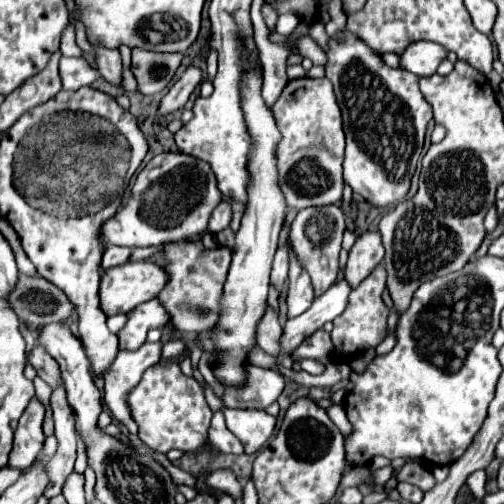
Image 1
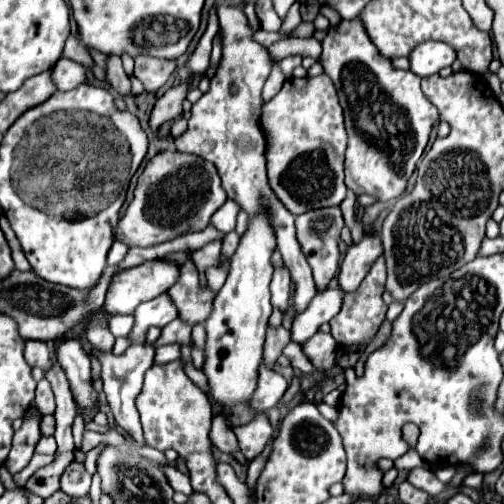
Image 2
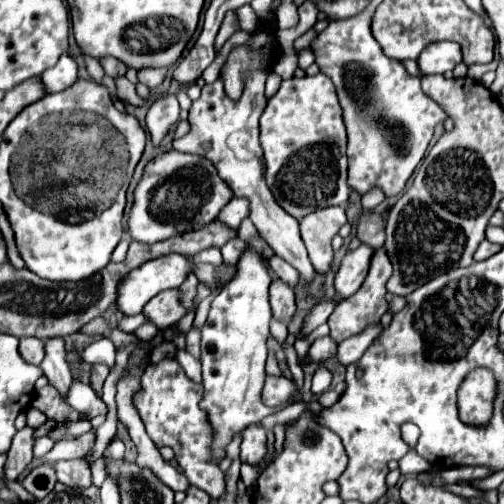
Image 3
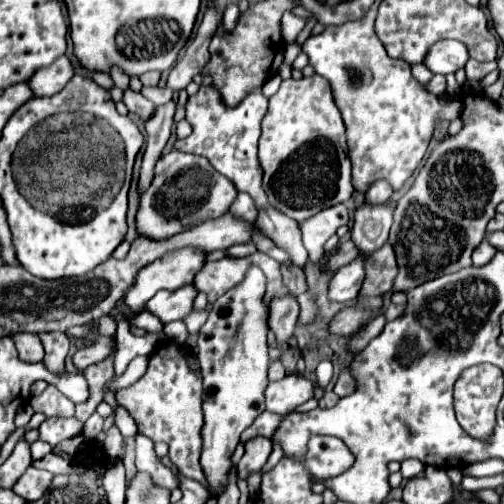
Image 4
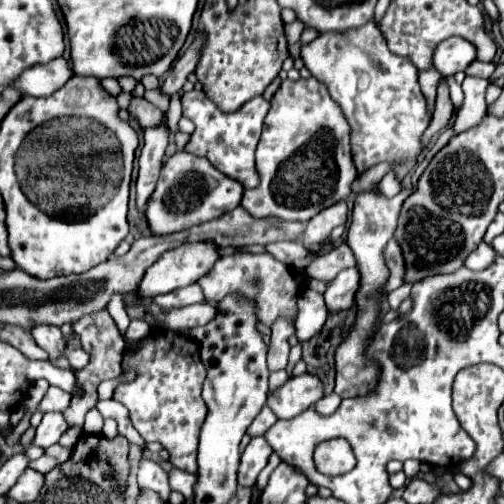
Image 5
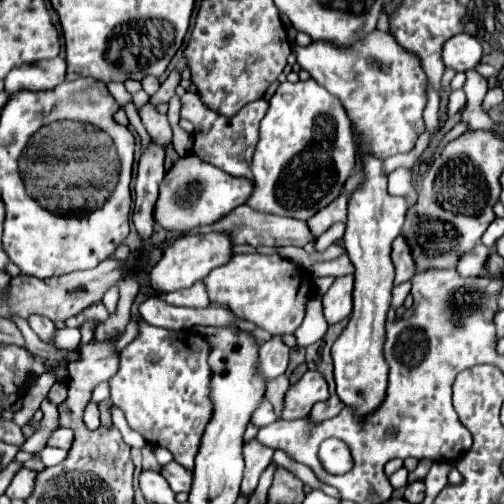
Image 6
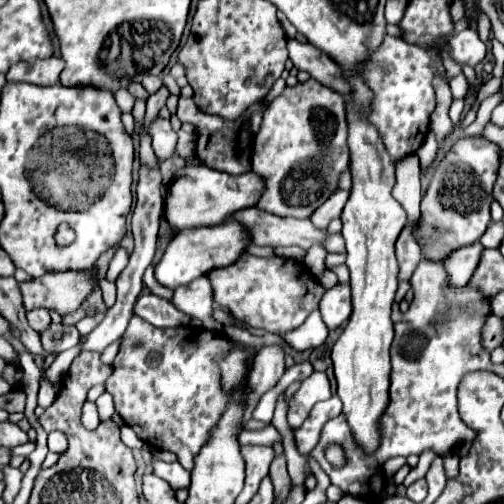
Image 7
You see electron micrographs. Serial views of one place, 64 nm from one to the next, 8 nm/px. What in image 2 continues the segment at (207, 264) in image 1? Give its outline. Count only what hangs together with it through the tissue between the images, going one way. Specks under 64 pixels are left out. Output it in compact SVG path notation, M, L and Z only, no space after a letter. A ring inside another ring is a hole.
M188 258L180 264L180 278L172 288L168 288L168 296L178 308L178 318L188 326L196 326L210 318L216 292L200 282L200 272L192 258Z

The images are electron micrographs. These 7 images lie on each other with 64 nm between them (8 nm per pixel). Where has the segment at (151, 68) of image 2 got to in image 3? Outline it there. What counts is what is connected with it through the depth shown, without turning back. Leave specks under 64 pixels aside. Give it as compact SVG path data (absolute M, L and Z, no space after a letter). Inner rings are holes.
M140 68L138 80L142 84L146 84L148 88L158 88L164 82L166 72L168 72L168 68Z

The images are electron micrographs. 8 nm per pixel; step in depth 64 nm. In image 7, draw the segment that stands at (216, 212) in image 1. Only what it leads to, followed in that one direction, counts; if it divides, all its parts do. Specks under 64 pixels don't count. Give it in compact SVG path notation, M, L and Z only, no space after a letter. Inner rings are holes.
M306 80L296 86L286 86L280 96L276 96L264 112L260 130L254 140L252 154L252 172L258 172L264 182L264 192L256 202L256 208L272 212L276 216L294 216L294 218L310 218L312 212L324 204L338 190L338 178L350 166L350 150L348 150L348 120L344 100L338 92L324 88L316 80ZM300 162L318 162L322 166L298 166Z

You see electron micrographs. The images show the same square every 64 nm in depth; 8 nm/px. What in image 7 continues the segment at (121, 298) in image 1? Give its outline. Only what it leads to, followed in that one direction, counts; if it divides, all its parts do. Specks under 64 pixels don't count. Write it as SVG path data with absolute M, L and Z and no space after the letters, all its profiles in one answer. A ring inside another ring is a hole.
M226 220L214 228L182 230L170 240L170 244L164 252L164 258L154 268L154 278L164 288L170 288L170 290L174 290L178 286L188 286L192 280L208 274L212 268L228 266L234 260L238 260L238 256L246 248L246 244L248 244L248 232L240 230L238 224L232 224L232 220Z

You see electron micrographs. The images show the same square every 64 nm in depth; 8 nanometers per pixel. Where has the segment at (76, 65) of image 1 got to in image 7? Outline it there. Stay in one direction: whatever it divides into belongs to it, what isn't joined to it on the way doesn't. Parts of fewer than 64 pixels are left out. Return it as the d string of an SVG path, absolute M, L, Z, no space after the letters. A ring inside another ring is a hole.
M52 56L44 60L30 60L30 62L14 64L8 70L6 80L26 82L26 84L36 84L36 86L54 86L60 82L62 70L64 70L64 60L58 56Z

